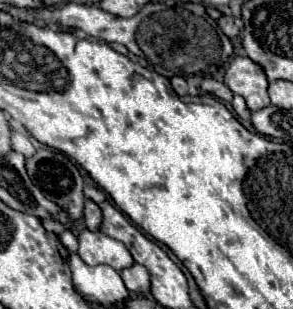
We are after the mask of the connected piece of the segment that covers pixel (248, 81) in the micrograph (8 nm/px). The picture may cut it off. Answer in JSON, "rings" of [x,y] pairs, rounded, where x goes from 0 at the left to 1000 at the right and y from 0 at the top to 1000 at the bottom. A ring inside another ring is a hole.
{"rings":[[[802,188],[788,194],[768,233],[768,272],[788,285],[795,304],[823,304],[850,343],[850,356],[877,362],[918,343],[911,311],[911,246],[898,220],[850,188]]]}

